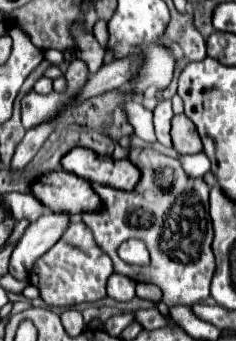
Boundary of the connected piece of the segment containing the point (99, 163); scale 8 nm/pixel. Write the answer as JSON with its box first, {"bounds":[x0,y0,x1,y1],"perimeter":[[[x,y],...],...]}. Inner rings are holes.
{"bounds":[62,148,140,190],"perimeter":[[[72,148],[62,158],[62,168],[88,182],[108,184],[120,190],[134,190],[140,180],[138,168],[128,160],[114,160],[112,156],[98,156],[90,148]]]}

